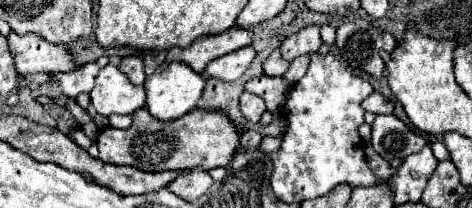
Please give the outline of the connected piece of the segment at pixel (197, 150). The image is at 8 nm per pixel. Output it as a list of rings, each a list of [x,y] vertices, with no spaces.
[[[146,107],[134,111],[132,115],[134,121],[128,129],[98,129],[96,145],[100,161],[130,165],[140,171],[210,171],[214,167],[228,167],[244,133],[244,129],[238,129],[238,125],[218,109],[194,109],[174,121],[160,121],[152,117]]]

